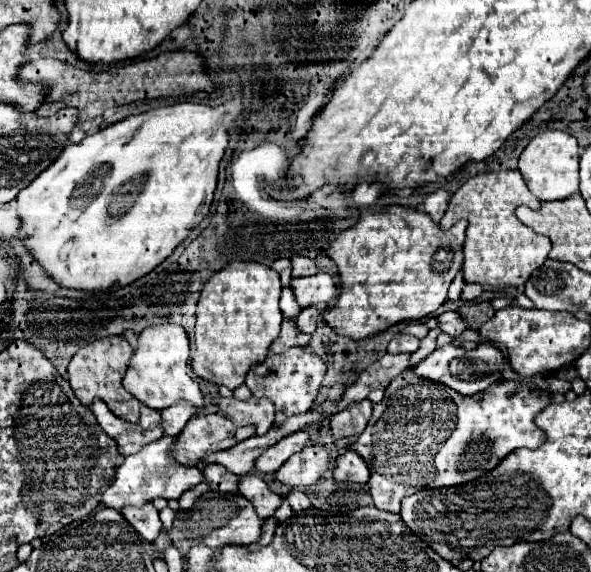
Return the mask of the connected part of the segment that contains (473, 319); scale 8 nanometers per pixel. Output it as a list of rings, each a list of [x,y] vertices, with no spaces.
[[[480,301],[480,303],[472,303],[472,305],[464,305],[460,307],[460,317],[466,321],[466,325],[470,329],[478,329],[482,323],[486,323],[490,317],[494,315],[494,309],[490,307],[488,301]]]

